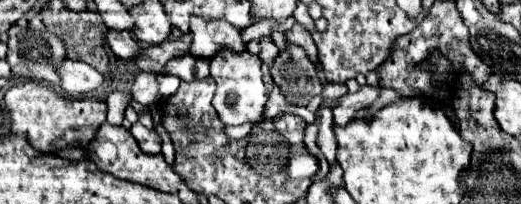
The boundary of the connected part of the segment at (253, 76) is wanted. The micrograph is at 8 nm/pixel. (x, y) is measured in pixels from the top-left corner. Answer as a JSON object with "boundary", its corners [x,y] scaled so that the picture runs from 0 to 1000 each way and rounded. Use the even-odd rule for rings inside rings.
{"boundary":[[[422,240],[403,299],[403,368],[418,417],[407,505],[430,613],[464,613],[472,593],[495,593],[503,574],[511,505],[511,407],[503,387],[503,289],[495,270],[484,270],[480,250],[453,260],[445,240]]]}

